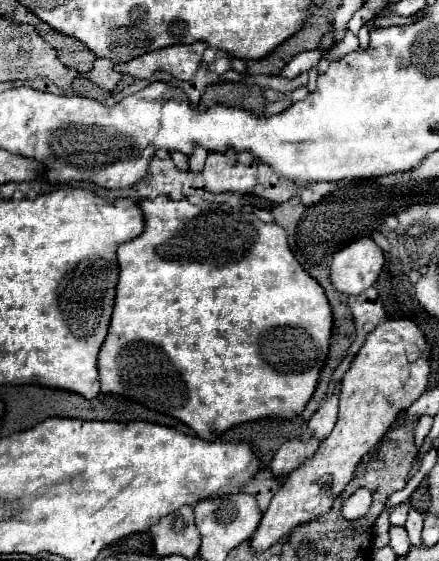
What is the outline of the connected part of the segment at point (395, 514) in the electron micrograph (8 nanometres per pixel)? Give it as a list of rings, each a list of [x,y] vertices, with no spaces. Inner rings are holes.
[[[404,502],[404,504],[398,504],[390,510],[390,524],[392,526],[404,526],[406,522],[406,516],[408,516],[408,510],[410,510],[410,502]]]

